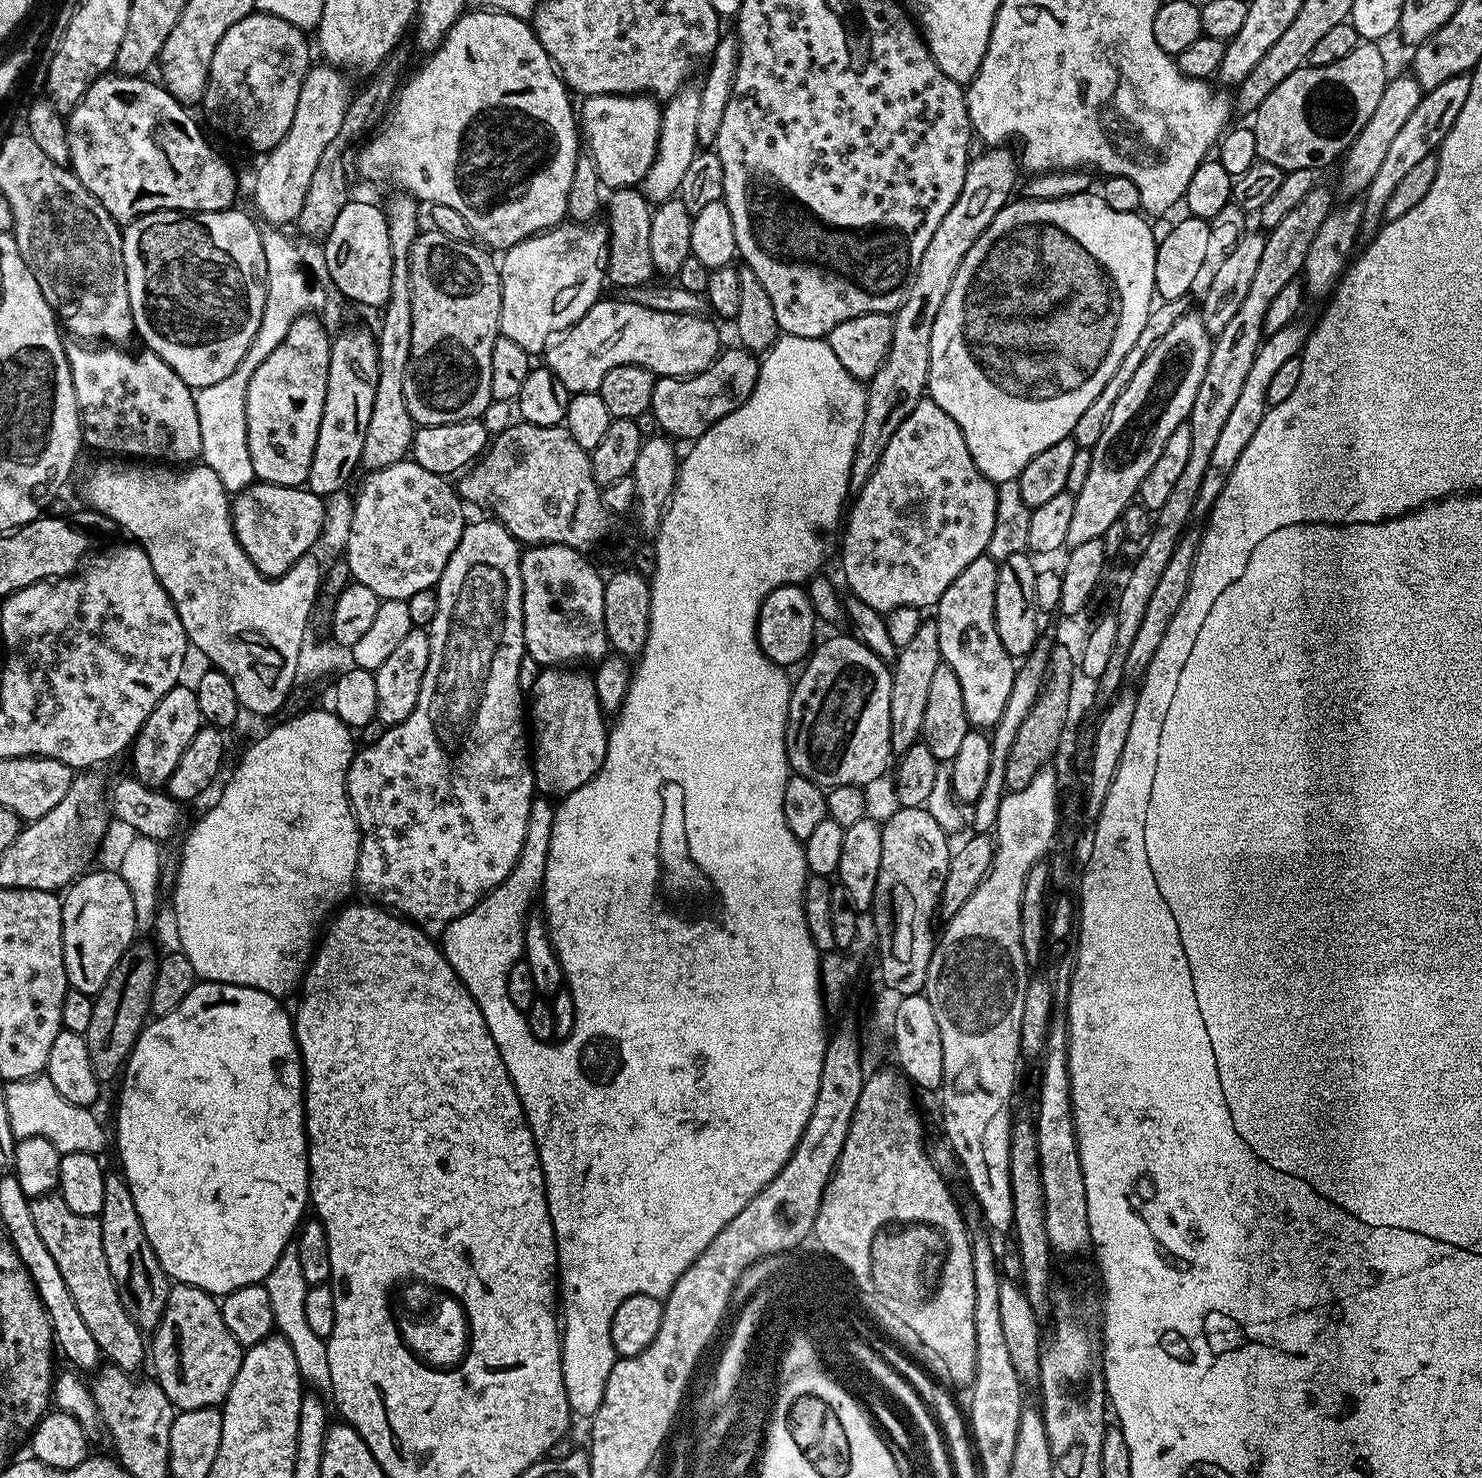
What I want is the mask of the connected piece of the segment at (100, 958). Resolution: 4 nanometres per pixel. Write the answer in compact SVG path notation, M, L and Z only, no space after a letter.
M85 871L62 896L62 942L68 982L89 994L102 990L122 954L138 936L130 886L119 872L92 871Z

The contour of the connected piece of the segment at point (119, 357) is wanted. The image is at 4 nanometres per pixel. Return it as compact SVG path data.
M88 342L65 343L64 353L70 366L70 378L74 382L74 394L78 398L83 443L87 447L89 444L90 447L104 452L100 454L115 454L120 458L143 458L148 462L163 462L168 466L188 466L199 461L202 450L202 430L198 426L198 410L196 409L196 397L193 389L189 388L186 382L182 382L182 378L178 378L178 374L174 374L174 370L170 366L166 366L166 362L162 362L162 358L158 358L153 352L144 350L141 351L141 356L131 356L130 353L124 351L128 350L120 346L93 346Z

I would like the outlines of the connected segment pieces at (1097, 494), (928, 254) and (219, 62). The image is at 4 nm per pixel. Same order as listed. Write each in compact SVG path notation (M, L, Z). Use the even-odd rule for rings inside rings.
M1185 314L1148 351L1142 366L1138 366L1134 378L1130 378L1118 402L1114 402L1102 438L1091 449L1090 474L1086 474L1082 490L1075 493L1074 515L1066 533L1068 548L1103 538L1110 525L1121 520L1129 504L1137 499L1142 478L1158 462L1166 438L1192 413L1198 386L1206 378L1213 343L1199 315Z
M992 146L984 150L988 152L981 156L973 155L969 159L962 190L958 190L954 206L946 210L946 218L938 222L938 230L934 230L934 238L930 238L930 243L922 254L922 262L918 262L918 270L906 298L892 316L894 338L890 342L890 350L880 369L866 384L866 418L862 418L862 430L858 434L854 462L850 466L848 486L853 493L860 492L862 486L866 486L870 474L874 474L886 450L886 445L890 443L890 438L894 438L894 430L898 430L898 426L906 422L910 410L914 410L914 406L925 399L930 374L930 334L934 334L934 318L938 318L938 310L942 310L942 302L946 302L946 294L950 294L950 282L954 282L954 274L958 274L958 266L962 266L966 250L970 250L970 246L978 242L982 230L986 230L986 226L994 222L994 214L998 214L998 210L1002 210L1013 199L1012 187L1016 184L1018 156L1010 149L1008 146Z
M253 11L242 22L234 22L214 58L210 62L210 74L202 109L208 120L224 136L253 148L259 154L267 154L278 146L294 122L294 110L298 110L298 94L313 63L308 49L305 29L294 26L274 14Z

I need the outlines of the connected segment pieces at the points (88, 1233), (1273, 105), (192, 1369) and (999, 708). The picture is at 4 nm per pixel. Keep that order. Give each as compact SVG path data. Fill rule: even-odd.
M58 1194L37 1196L29 1199L30 1218L34 1218L34 1230L38 1230L38 1238L46 1250L50 1250L50 1258L58 1266L62 1274L62 1282L66 1282L66 1290L70 1290L70 1298L74 1298L74 1306L78 1306L78 1314L86 1321L94 1342L98 1342L100 1355L113 1368L121 1368L124 1372L139 1373L139 1368L146 1364L146 1336L137 1324L126 1314L122 1306L122 1298L118 1298L118 1290L114 1286L114 1278L110 1274L110 1266L106 1266L106 1254L102 1250L102 1226L94 1216L74 1214L70 1206Z
M1361 42L1346 54L1346 58L1338 58L1338 62L1330 62L1330 66L1305 66L1294 70L1290 78L1278 82L1254 113L1257 157L1274 162L1274 166L1284 169L1285 173L1307 168L1321 170L1327 164L1335 165L1352 145L1362 126L1370 122L1370 114L1374 114L1382 99L1382 90L1388 85L1390 71L1380 47L1376 42Z
M176 1284L175 1286L169 1287L168 1301L164 1307L160 1324L150 1336L150 1368L152 1364L153 1370L156 1371L154 1373L154 1379L156 1383L162 1386L162 1390L166 1394L166 1398L172 1403L173 1408L185 1412L196 1412L200 1408L215 1408L223 1405L224 1400L230 1394L230 1386L234 1386L234 1378L238 1378L238 1366L242 1366L244 1354L245 1349L236 1341L234 1334L230 1334L230 1330L226 1330L226 1322L220 1313L217 1297L213 1296L210 1292L203 1292L201 1288L195 1288L189 1284Z
M987 554L979 556L954 578L954 582L950 582L948 592L942 594L934 608L940 659L958 674L966 702L966 718L976 730L992 730L1002 718L1017 669L1014 657L1006 654L1006 646L1002 646L1002 638L998 638L998 626L994 622L994 590L997 586L997 561Z

